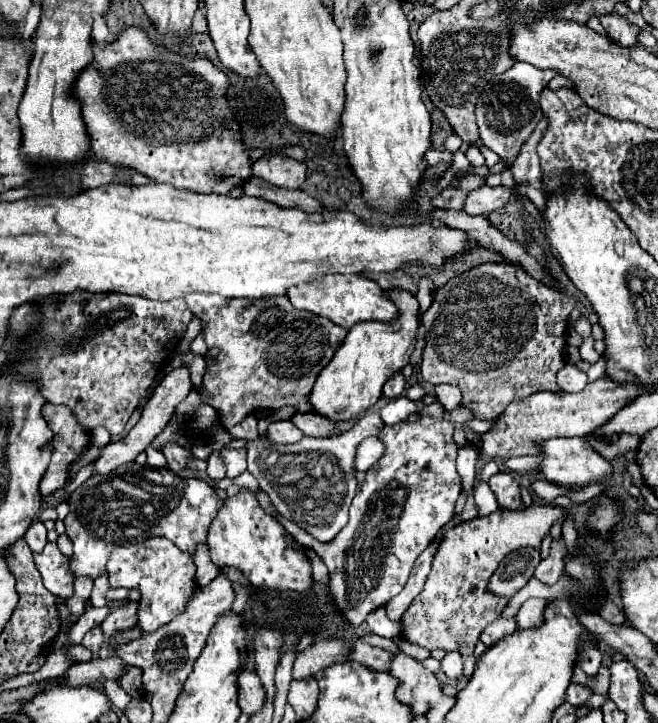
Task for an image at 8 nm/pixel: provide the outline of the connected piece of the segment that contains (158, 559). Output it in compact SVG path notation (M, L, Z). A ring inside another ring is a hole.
M151 537L143 543L115 549L109 557L107 573L112 588L137 589L141 593L137 625L143 633L153 633L173 621L173 617L179 617L197 591L195 563L191 555L177 549L177 545L165 537Z

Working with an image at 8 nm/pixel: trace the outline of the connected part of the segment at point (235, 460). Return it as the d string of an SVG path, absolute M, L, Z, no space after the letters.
M221 449L221 459L227 467L227 477L237 477L247 469L247 461L245 461L245 449Z

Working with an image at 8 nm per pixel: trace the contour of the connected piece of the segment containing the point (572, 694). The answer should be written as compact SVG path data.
M571 683L569 689L567 689L567 693L565 693L565 701L571 703L571 705L583 705L585 699L589 699L589 695L591 695L591 689L589 687Z

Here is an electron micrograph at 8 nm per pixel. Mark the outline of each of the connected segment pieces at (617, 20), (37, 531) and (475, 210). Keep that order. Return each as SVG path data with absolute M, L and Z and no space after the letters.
M605 15L601 17L601 25L607 31L607 35L613 39L613 43L621 47L637 47L639 45L639 33L641 29L625 21L621 15Z
M33 521L33 525L25 533L25 541L27 541L31 553L41 553L41 549L45 549L45 545L47 545L47 529L45 529L45 525L41 521Z
M483 185L467 195L463 211L469 215L485 215L487 217L489 213L501 209L511 199L511 195L513 193L507 185L497 185L497 187Z

